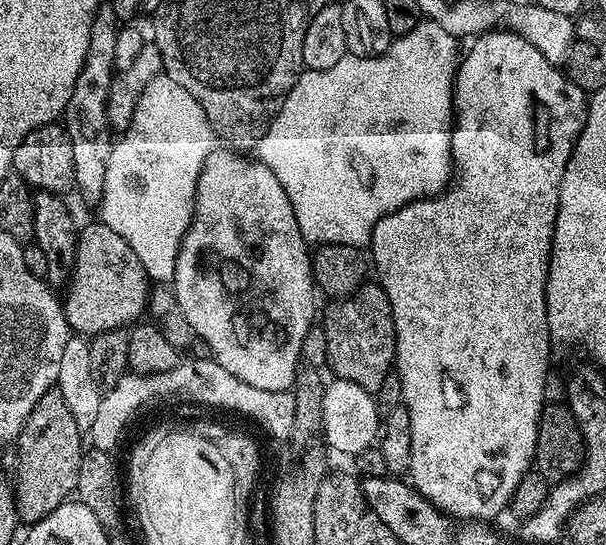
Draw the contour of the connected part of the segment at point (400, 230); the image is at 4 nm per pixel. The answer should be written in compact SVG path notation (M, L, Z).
M491 31L473 38L469 42L470 50L467 53L465 50L464 56L459 60L454 75L454 120L450 131L450 160L452 162L452 180L450 184L441 193L435 193L433 197L422 197L419 201L410 201L404 207L400 207L396 211L392 211L388 215L381 217L374 225L368 246L368 253L372 258L373 272L374 269L378 272L378 277L376 277L377 284L381 285L382 289L388 295L388 303L392 307L392 319L396 327L394 364L396 366L396 374L402 384L401 404L406 406L408 419L412 423L412 463L410 464L408 474L409 484L413 485L414 490L420 495L424 495L424 499L428 499L436 508L441 509L444 513L449 513L455 519L461 519L462 521L484 521L487 523L493 522L495 520L493 517L502 508L505 507L506 509L511 504L513 493L516 491L516 487L520 485L520 479L524 479L524 475L531 472L534 463L538 420L542 414L542 406L547 404L548 401L548 397L546 397L546 376L550 373L550 348L552 348L550 328L548 327L548 311L546 310L546 280L548 279L548 271L550 270L550 248L554 242L554 224L556 223L556 215L558 214L560 183L562 182L564 171L568 167L568 159L572 155L574 145L578 141L580 131L586 122L586 111L588 108L588 94L586 90L581 89L577 83L570 80L559 66L550 65L548 59L544 59L544 55L540 51L536 51L536 47L532 43L525 41L519 33L513 31L502 32Z

